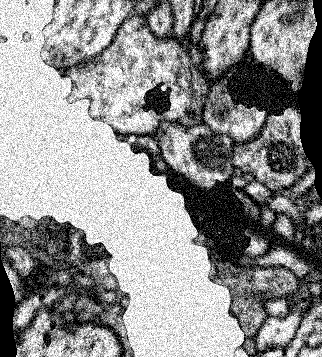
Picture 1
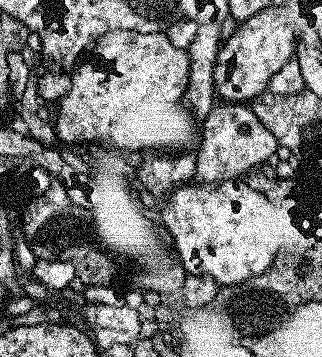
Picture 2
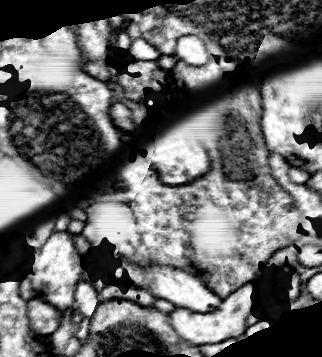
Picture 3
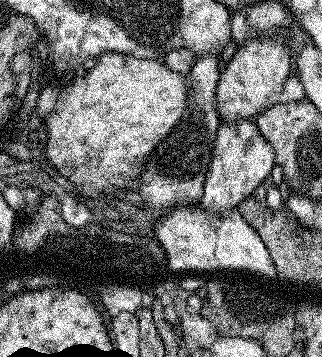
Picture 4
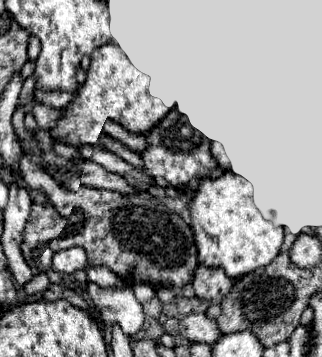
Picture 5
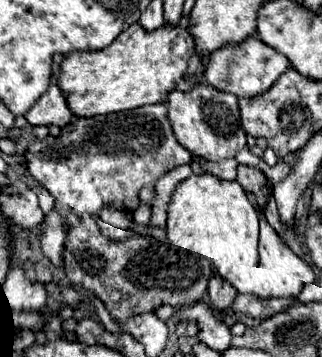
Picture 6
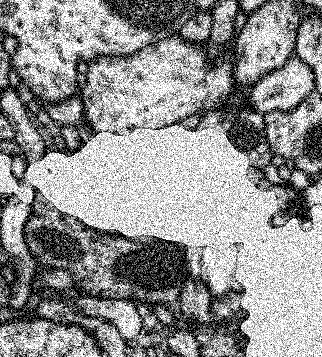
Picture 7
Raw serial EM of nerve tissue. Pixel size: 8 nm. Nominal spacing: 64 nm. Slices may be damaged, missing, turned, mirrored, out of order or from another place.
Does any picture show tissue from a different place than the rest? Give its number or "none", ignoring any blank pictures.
3

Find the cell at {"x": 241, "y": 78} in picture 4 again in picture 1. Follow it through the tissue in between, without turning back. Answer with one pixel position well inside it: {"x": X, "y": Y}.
{"x": 226, "y": 38}

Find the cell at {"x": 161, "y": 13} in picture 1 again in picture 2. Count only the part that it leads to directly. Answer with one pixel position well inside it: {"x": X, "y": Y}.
{"x": 184, "y": 33}

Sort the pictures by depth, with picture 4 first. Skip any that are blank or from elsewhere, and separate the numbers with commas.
4, 2, 5, 7, 6, 1

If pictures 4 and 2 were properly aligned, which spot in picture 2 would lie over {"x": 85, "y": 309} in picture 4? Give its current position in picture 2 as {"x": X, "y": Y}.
{"x": 77, "y": 344}

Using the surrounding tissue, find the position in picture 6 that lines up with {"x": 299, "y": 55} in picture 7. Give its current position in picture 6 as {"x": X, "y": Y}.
{"x": 264, "y": 39}

